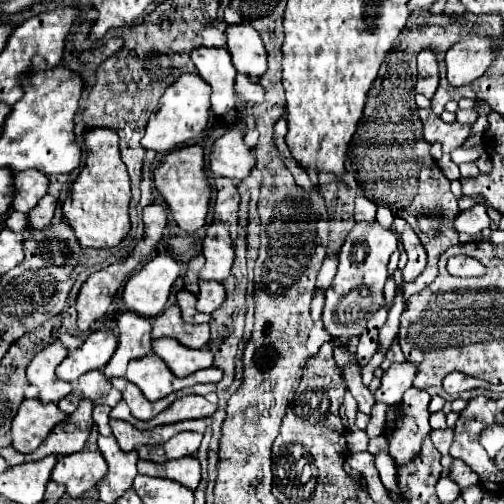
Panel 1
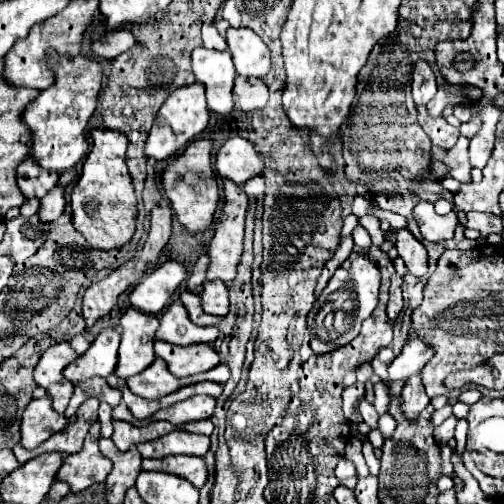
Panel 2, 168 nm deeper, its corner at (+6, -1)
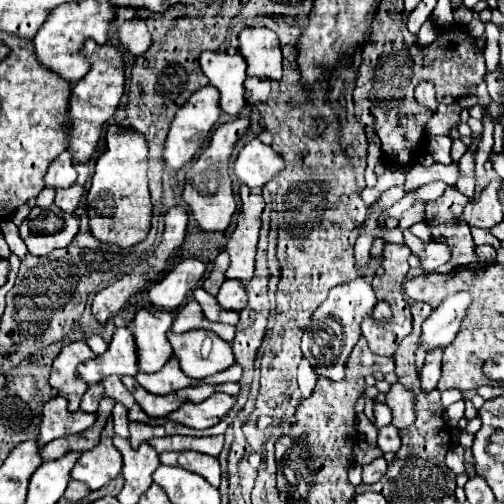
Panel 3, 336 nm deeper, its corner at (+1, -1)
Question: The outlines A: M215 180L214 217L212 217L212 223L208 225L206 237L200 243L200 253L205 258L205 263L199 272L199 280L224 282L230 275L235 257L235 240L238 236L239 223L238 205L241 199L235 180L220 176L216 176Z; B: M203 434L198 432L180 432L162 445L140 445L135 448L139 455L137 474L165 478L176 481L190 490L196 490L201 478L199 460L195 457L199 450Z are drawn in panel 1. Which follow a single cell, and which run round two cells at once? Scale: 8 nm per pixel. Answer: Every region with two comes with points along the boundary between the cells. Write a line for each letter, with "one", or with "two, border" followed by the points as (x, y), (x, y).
A: one
B: two, border (194, 456), (181, 456), (159, 463), (139, 459)

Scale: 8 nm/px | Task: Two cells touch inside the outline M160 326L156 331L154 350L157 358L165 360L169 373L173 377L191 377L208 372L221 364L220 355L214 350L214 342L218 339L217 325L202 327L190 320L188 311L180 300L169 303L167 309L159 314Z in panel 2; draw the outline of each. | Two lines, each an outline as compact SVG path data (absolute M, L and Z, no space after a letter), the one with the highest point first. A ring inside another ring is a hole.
M180 300L169 303L167 309L159 314L160 326L155 339L178 346L198 343L214 345L219 336L217 325L202 327L190 320L188 311Z
M155 339L153 345L157 358L165 360L173 377L191 377L221 364L220 355L210 344L178 346Z

